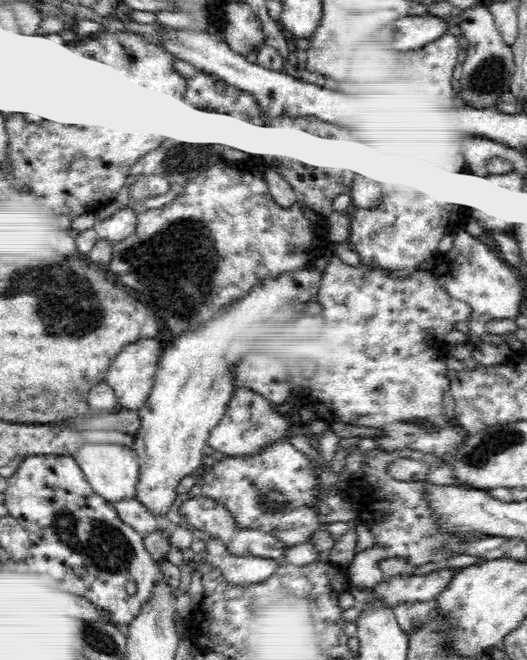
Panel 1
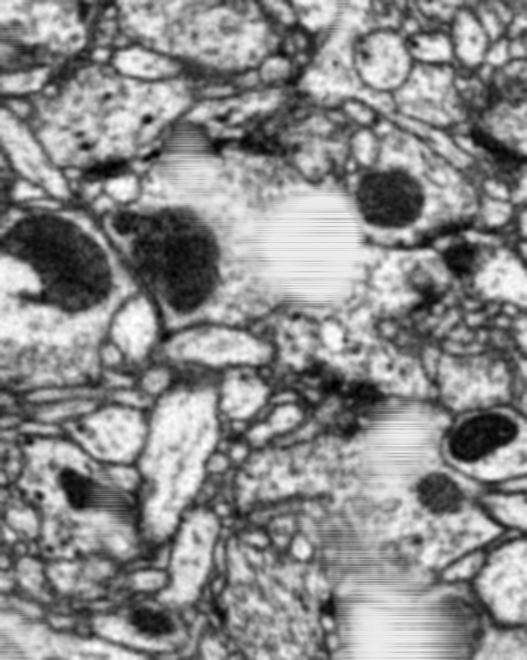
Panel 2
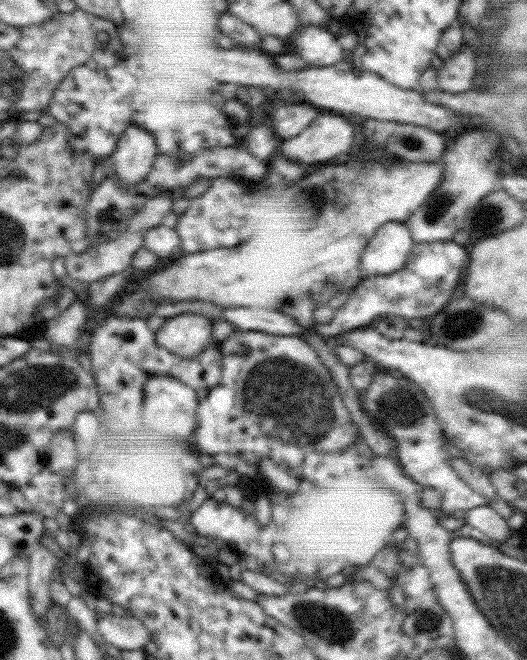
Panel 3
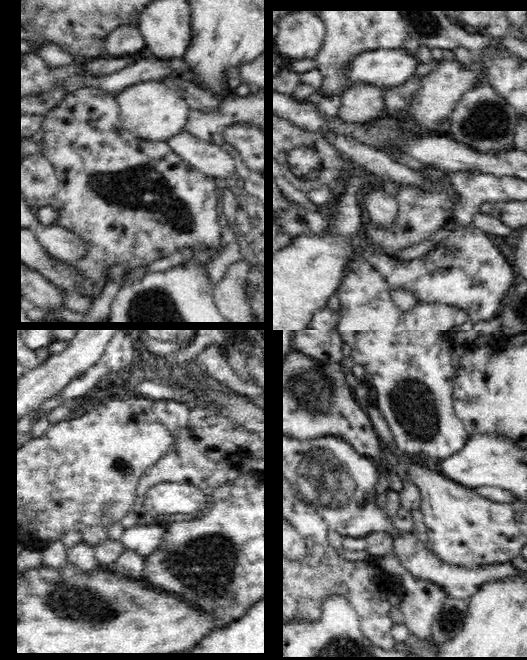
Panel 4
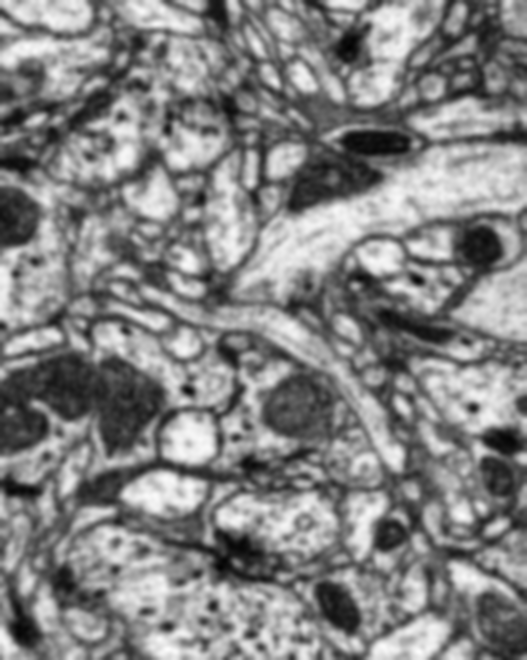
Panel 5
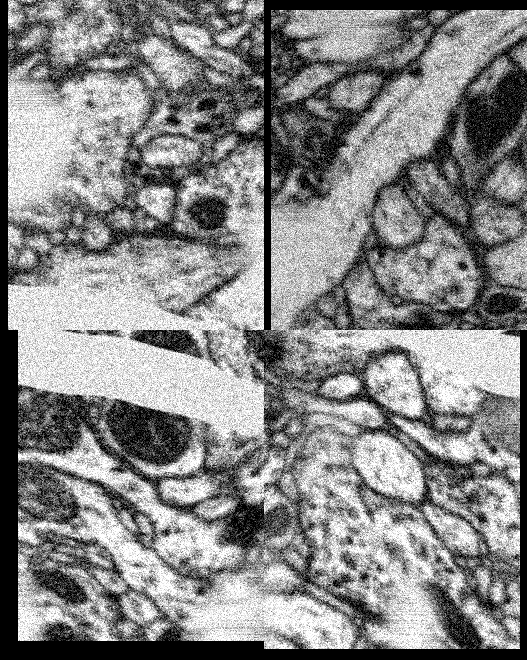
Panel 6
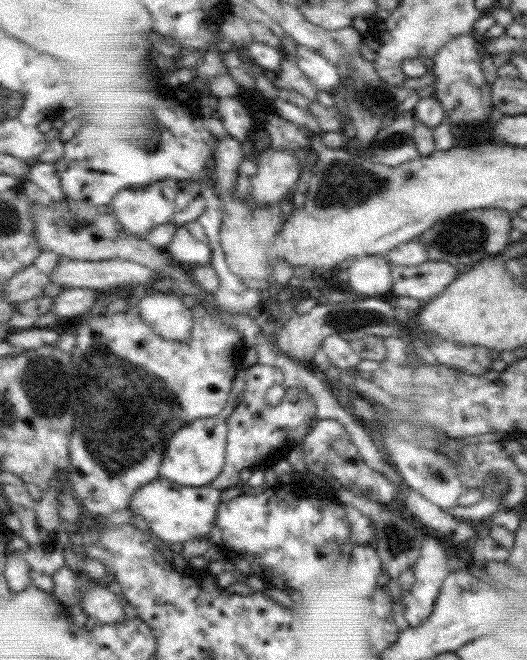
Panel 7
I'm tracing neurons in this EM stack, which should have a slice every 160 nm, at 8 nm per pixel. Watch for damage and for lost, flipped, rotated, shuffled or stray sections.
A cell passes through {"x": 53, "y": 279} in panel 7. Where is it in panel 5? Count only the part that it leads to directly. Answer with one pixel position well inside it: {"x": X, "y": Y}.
{"x": 285, "y": 331}

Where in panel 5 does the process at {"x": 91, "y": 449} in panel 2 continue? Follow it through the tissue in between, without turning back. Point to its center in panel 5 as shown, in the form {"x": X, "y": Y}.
{"x": 174, "y": 496}

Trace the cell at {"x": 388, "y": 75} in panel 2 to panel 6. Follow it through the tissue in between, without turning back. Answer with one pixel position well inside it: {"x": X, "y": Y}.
{"x": 354, "y": 94}

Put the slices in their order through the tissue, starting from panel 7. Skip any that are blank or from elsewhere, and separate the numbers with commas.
7, 5, 3, 6, 4, 1, 2

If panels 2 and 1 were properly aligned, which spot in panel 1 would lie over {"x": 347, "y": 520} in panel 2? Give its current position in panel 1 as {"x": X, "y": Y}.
{"x": 344, "y": 520}

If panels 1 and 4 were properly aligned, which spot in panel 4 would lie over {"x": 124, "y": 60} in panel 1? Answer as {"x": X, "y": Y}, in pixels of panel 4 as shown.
{"x": 128, "y": 417}

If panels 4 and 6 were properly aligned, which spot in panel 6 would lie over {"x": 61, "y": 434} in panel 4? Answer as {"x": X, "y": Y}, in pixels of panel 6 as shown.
{"x": 55, "y": 88}

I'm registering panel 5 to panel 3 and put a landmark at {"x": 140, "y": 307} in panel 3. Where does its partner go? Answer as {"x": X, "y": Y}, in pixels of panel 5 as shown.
{"x": 149, "y": 320}

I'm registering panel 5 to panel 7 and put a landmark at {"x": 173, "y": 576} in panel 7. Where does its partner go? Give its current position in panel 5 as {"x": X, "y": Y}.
{"x": 162, "y": 570}

